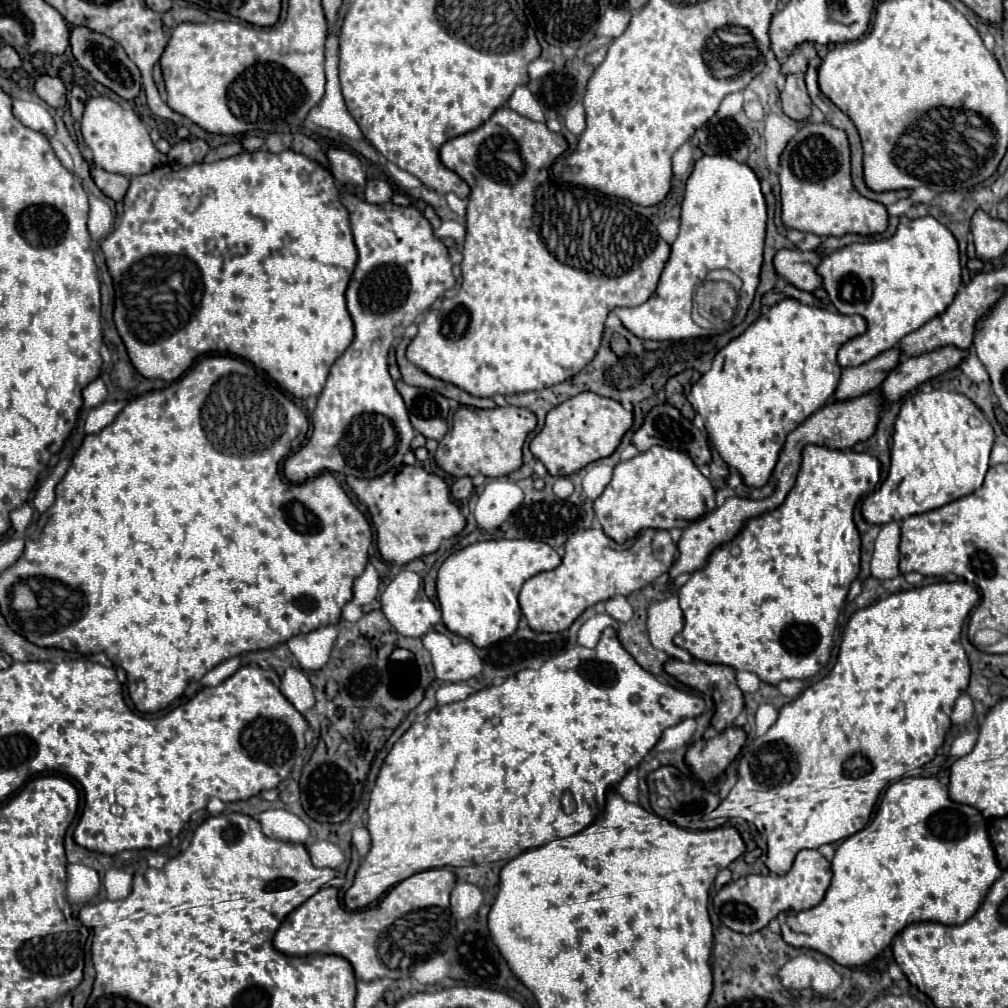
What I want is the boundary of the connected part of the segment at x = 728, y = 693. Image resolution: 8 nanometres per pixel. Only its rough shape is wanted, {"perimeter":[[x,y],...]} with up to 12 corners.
{"perimeter":[[670,660],[682,684],[714,698],[710,720],[730,728],[744,708],[734,668]]}

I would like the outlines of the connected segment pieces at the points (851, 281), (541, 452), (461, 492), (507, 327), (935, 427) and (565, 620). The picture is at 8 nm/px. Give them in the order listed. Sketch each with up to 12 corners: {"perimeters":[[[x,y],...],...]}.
{"perimeters":[[[932,216],[850,244],[816,272],[864,334],[842,368],[942,314],[962,282],[958,242]],[[594,392],[548,412],[530,452],[556,478],[610,456],[632,412]],[[458,478],[450,494],[454,500],[470,498],[474,492],[470,478]],[[502,106],[448,140],[462,288],[406,358],[472,396],[596,354],[670,256]],[[964,394],[908,396],[864,520],[982,486],[992,426]],[[642,530],[620,546],[574,532],[558,568],[518,602],[536,632],[562,632],[588,608],[666,574],[676,544]]]}

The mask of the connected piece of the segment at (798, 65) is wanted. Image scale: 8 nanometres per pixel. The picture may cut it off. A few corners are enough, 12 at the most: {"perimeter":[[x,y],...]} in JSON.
{"perimeter":[[800,46],[788,56],[782,64],[784,74],[804,72],[806,56],[802,54]]}

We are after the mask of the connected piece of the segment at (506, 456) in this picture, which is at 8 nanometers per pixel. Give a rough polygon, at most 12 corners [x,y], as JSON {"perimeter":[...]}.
{"perimeter":[[526,408],[456,410],[436,448],[452,476],[508,476],[536,428]]}

